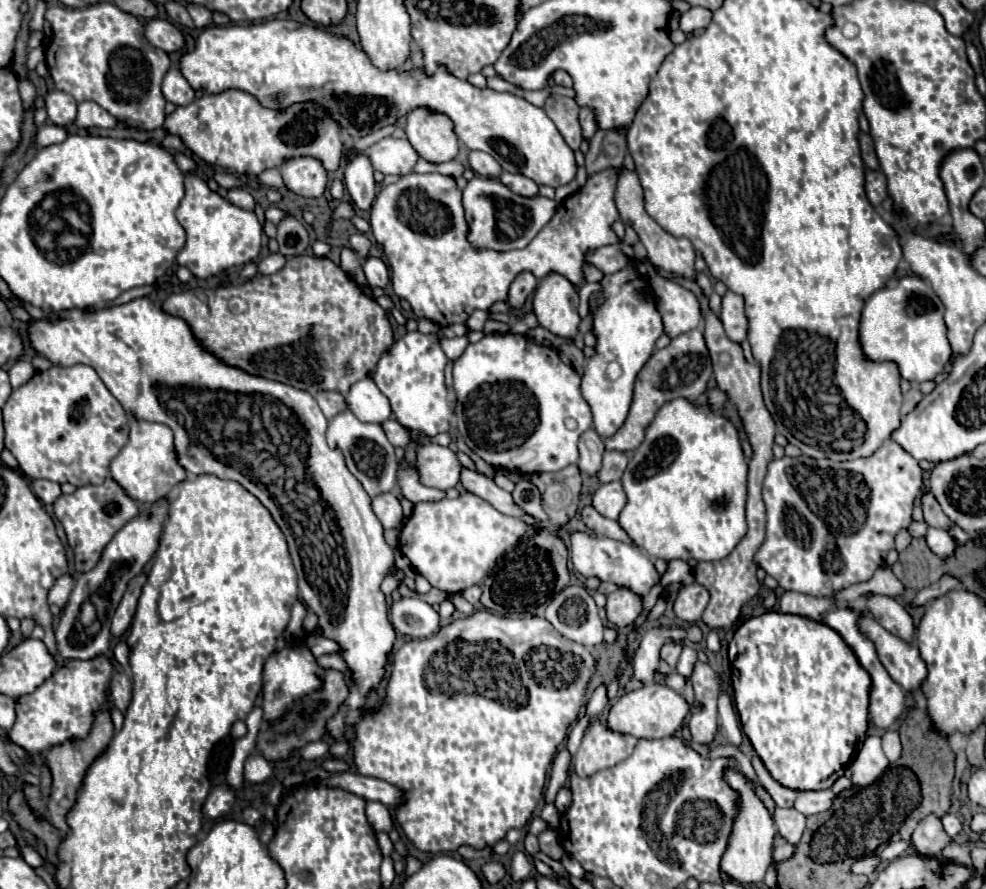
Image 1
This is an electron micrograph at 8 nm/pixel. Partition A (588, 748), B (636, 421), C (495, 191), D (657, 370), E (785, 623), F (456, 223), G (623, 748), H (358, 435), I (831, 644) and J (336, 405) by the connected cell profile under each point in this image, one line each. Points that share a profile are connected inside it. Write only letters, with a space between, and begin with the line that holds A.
A G
B D
C
E I
F
H
J

